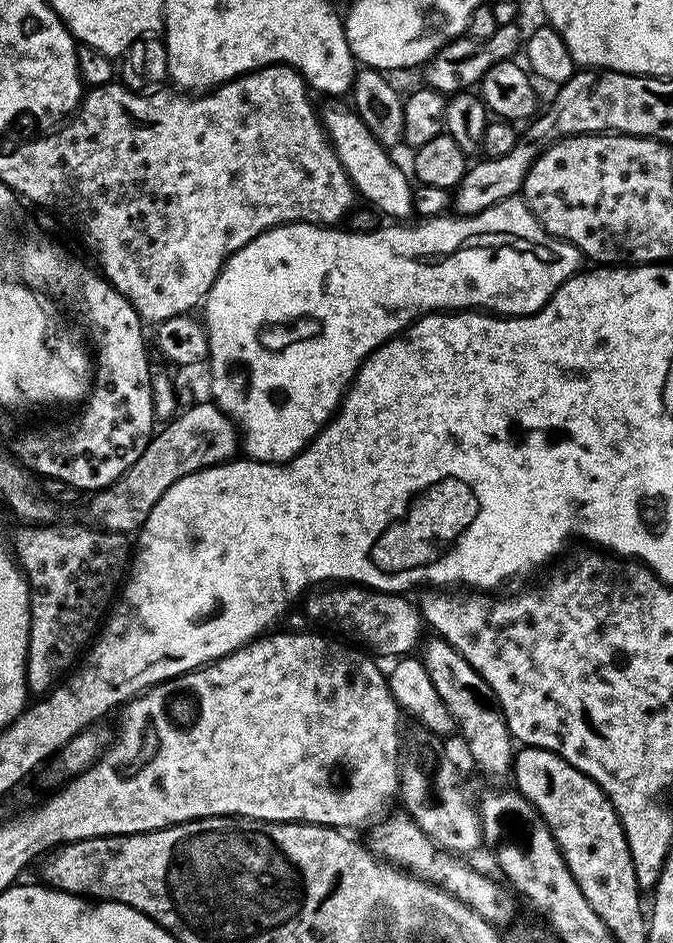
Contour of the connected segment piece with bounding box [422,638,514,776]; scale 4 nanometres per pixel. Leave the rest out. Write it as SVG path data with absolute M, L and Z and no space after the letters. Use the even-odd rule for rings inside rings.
M425 639L422 644L426 674L430 674L430 682L434 682L438 698L446 702L446 710L450 710L459 735L464 735L473 762L488 776L504 776L507 772L509 775L514 768L514 741L508 733L504 716L500 713L490 686L481 678L478 670L474 670L474 666L470 666L470 662L466 662L466 658L462 658L458 650L450 646L450 642L431 639Z

